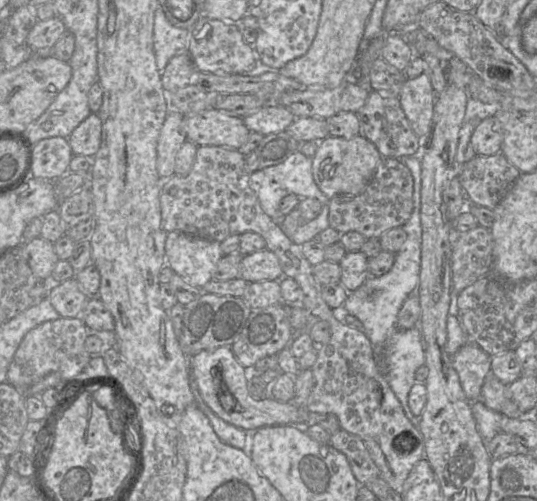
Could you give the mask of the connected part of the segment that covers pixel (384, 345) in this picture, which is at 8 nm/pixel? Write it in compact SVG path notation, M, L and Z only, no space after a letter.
M400 157L398 160L408 167L413 177L413 210L410 218L403 225L407 234L406 241L395 254L392 268L384 275L369 276L357 290L349 293L341 310L355 316L363 324L363 331L371 342L376 362L400 401L405 415L419 429L419 417L412 413L408 405L408 395L412 386L417 383L416 370L425 365L424 340L419 326L400 329L397 326L397 319L402 304L409 296L416 293L419 285L422 241L421 162L415 157Z

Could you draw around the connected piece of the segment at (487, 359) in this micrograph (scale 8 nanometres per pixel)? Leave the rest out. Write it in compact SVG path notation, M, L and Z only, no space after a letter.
M468 342L451 356L451 362L468 400L479 400L484 380L491 373L491 356Z

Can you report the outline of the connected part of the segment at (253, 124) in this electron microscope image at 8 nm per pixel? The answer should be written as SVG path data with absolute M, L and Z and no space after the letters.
M265 105L242 118L251 132L263 135L284 131L296 119L294 114L282 105Z

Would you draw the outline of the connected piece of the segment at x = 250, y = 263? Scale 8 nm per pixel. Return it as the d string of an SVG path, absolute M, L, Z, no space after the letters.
M265 248L242 256L239 277L252 283L267 280L280 281L284 275L277 256Z

